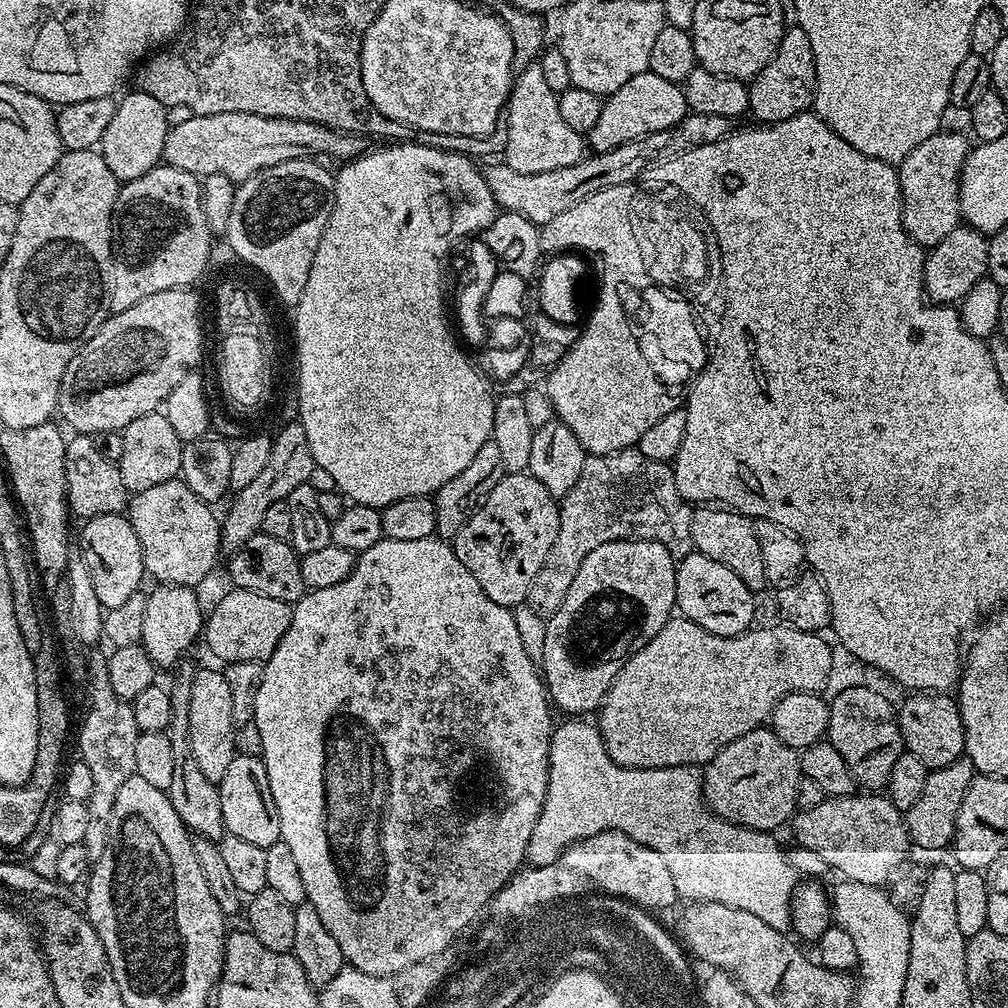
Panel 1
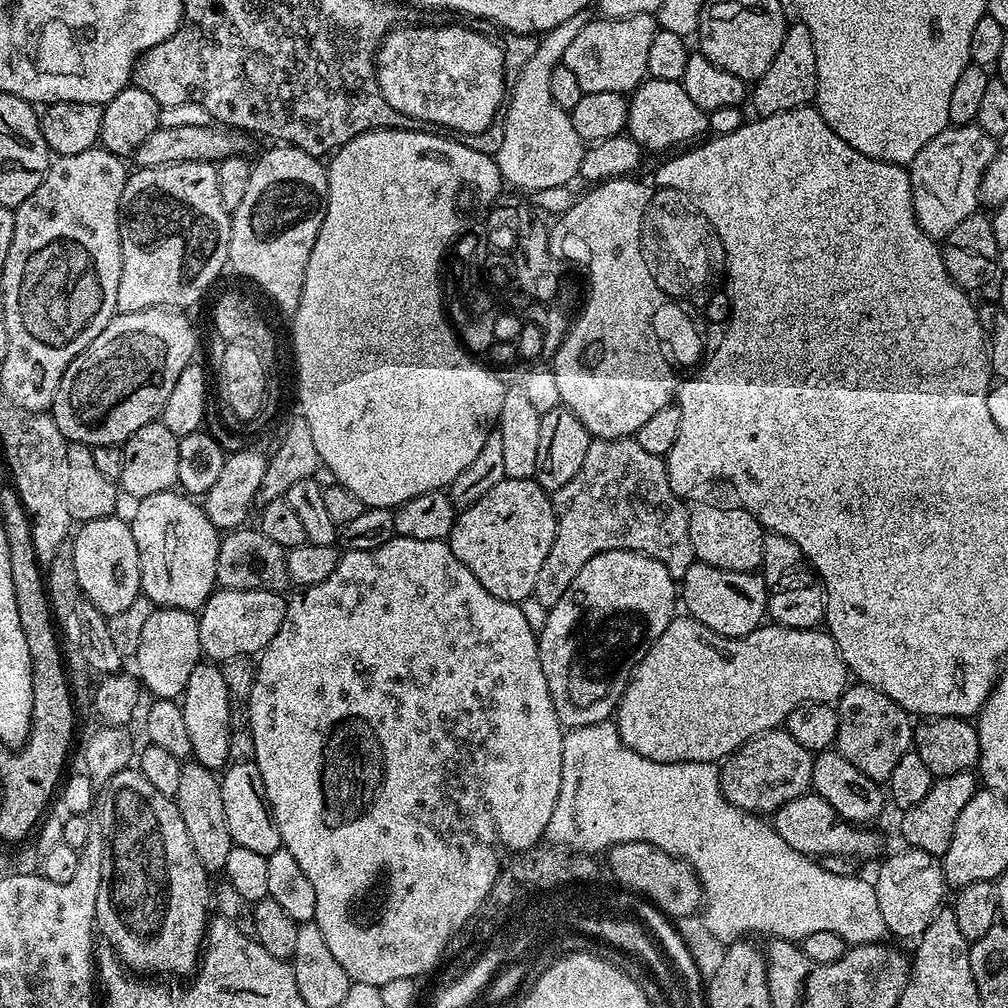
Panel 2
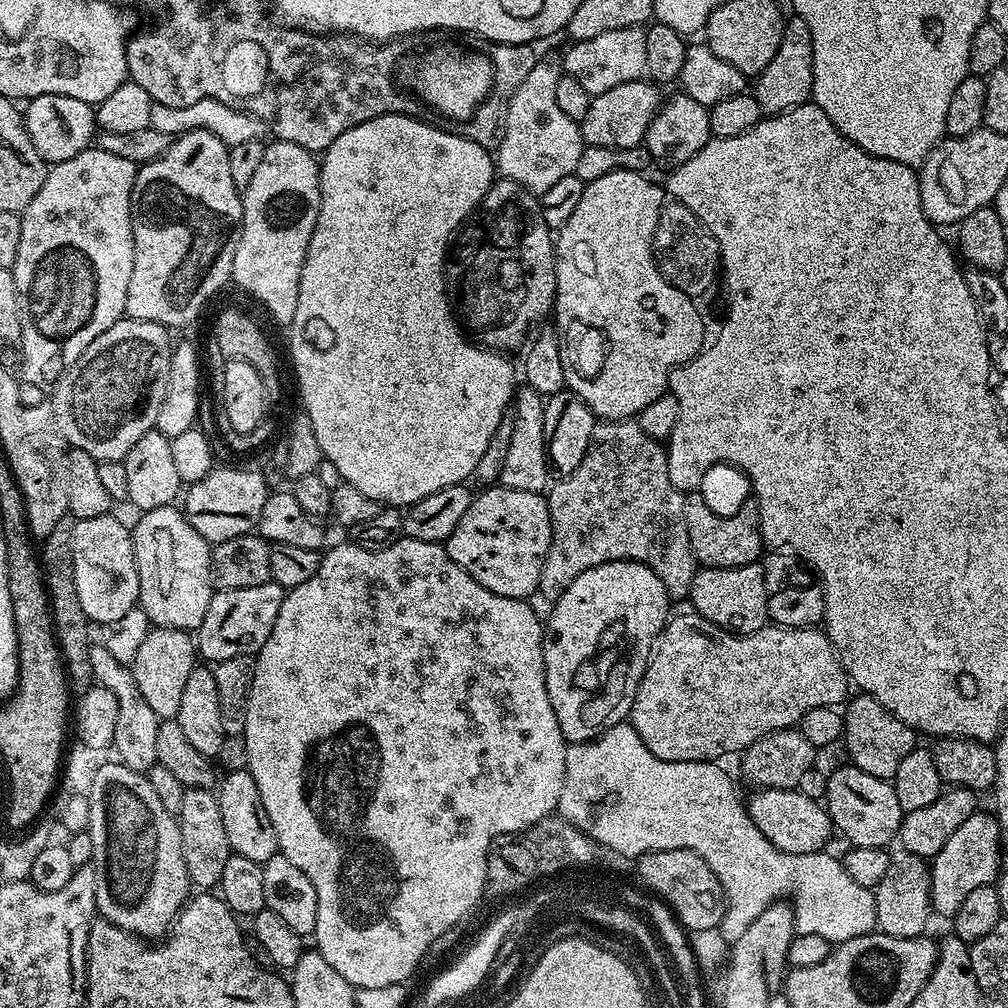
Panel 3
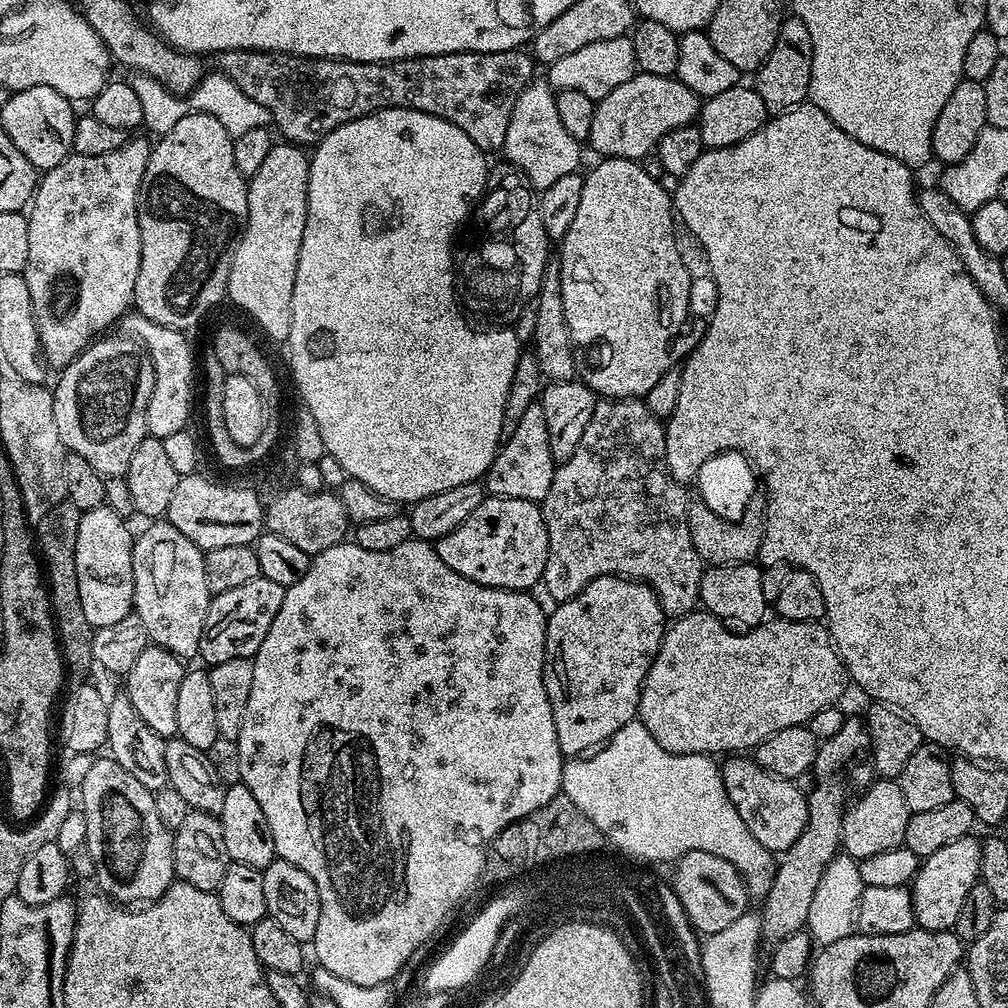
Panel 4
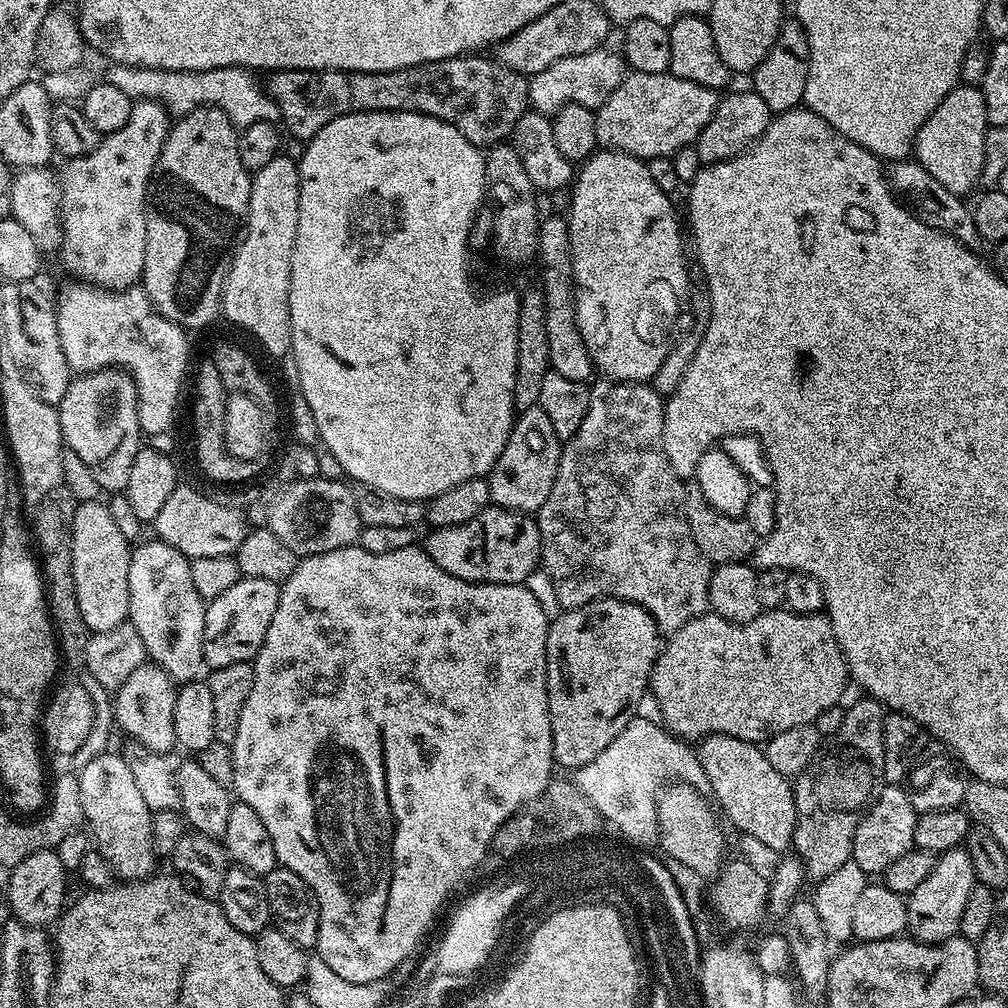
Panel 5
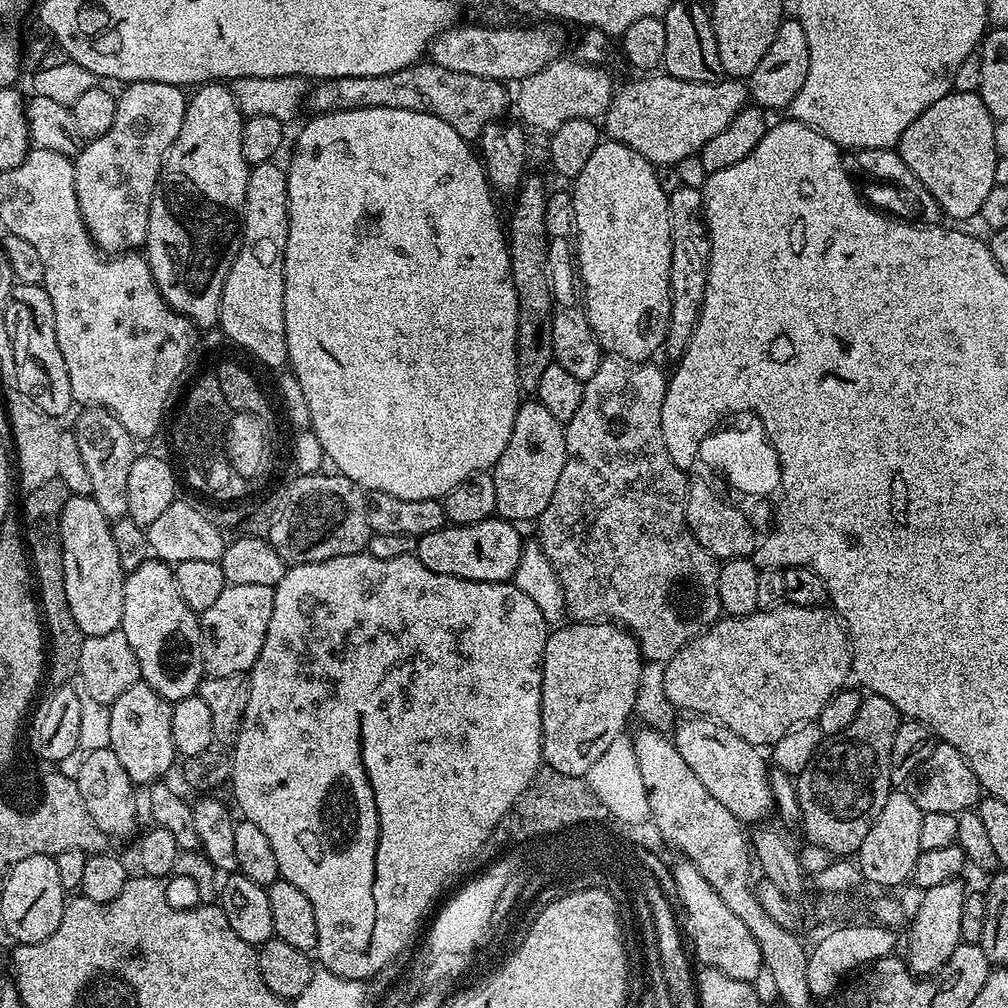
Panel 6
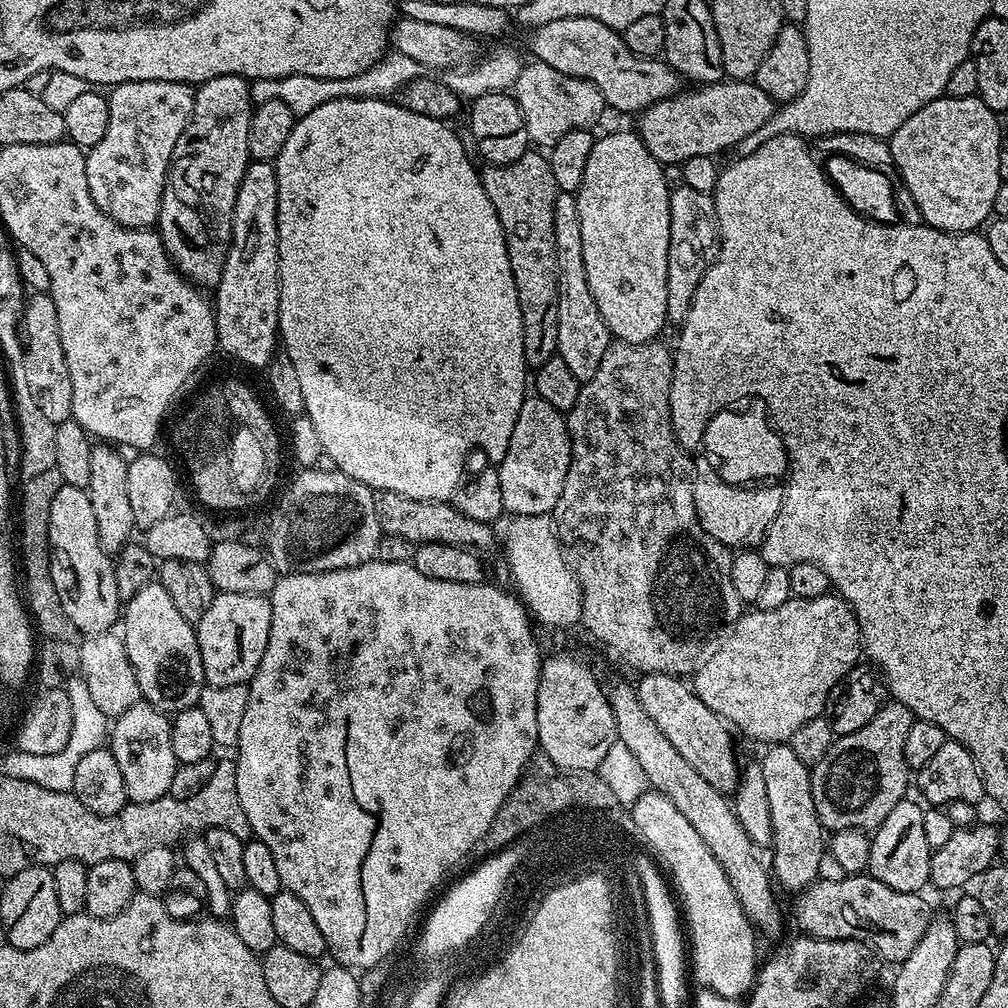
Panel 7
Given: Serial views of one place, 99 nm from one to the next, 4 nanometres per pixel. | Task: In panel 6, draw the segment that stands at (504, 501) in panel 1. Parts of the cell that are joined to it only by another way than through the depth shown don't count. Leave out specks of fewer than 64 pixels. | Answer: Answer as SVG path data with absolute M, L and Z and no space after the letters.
M499 518L474 522L473 524L449 523L445 527L419 537L414 555L420 559L422 566L426 566L426 570L434 570L434 574L450 574L463 580L477 580L491 584L508 582L515 577L518 562L522 558L522 550L526 543L525 537L520 537L520 532L516 528L519 527L513 521Z

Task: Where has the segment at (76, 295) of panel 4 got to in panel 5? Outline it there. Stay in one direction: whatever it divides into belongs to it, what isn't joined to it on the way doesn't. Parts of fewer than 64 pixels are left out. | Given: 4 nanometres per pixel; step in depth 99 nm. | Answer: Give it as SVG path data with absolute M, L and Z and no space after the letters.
M137 99L132 105L130 122L122 126L122 130L114 130L107 133L101 139L100 145L90 154L85 156L73 156L67 161L64 169L59 169L58 179L60 182L60 219L58 221L62 233L62 239L58 245L60 260L64 263L64 268L69 272L70 277L77 281L94 284L98 288L107 288L109 290L119 290L121 288L133 287L144 275L144 263L146 262L146 214L145 207L148 203L148 184L152 181L152 172L156 169L156 163L160 157L160 151L164 145L164 139L168 137L170 127L170 113L159 100Z

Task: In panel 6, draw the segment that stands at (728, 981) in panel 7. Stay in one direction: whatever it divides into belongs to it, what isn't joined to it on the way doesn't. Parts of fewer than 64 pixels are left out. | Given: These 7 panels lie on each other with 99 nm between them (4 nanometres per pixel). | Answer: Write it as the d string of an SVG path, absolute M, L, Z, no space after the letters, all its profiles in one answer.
M680 858L677 861L677 864L671 865L672 877L676 883L676 900L682 909L686 936L690 941L690 948L695 959L697 961L700 959L699 963L703 967L717 968L730 978L749 982L761 979L764 959L758 950L758 942L754 942L754 934L750 934L750 930L746 930L742 918L737 918L726 907L726 902L722 902L722 898L718 898L718 890L714 890L714 886L710 886L710 882L706 882L706 878L702 878L702 874L689 860Z

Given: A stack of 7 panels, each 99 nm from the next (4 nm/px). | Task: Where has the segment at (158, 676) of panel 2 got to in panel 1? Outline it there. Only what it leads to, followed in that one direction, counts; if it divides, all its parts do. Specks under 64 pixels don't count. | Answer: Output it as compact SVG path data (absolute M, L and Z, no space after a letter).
M160 584L147 593L142 643L157 669L179 665L187 657L184 655L191 650L192 643L201 639L206 612L200 609L200 600L192 592L195 591L187 584Z

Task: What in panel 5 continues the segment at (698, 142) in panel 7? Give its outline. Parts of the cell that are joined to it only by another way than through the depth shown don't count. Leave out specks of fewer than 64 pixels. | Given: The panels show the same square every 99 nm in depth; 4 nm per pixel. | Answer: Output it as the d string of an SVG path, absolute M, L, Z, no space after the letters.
M629 71L624 81L595 109L596 114L596 143L601 149L613 152L625 152L627 156L637 156L639 160L653 162L675 156L678 150L695 145L695 142L706 124L714 114L718 92L715 88L698 86L698 82L686 82L686 78L678 78L671 72L662 74L642 74Z

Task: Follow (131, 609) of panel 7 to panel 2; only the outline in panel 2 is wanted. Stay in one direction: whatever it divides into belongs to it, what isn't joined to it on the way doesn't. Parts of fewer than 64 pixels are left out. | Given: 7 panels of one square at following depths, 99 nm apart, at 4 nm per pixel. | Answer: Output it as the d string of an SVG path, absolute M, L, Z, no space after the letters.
M169 490L150 494L135 505L136 513L130 516L134 542L138 546L140 563L140 591L157 608L177 608L196 612L204 607L217 587L216 567L218 566L218 546L222 539L221 529L210 522L203 507L193 497L180 490Z

